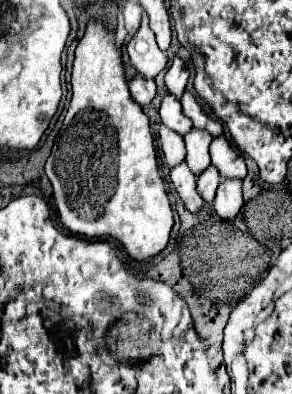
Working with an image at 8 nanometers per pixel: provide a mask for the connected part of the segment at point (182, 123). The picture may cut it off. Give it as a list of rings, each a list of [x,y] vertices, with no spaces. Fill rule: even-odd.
[[[167,94],[167,96],[163,98],[163,102],[161,102],[159,116],[161,116],[161,122],[163,122],[167,128],[179,132],[181,136],[185,136],[185,134],[191,130],[191,120],[189,120],[187,116],[183,116],[183,112],[181,112],[181,102],[179,102],[177,98],[169,96],[169,94]]]

